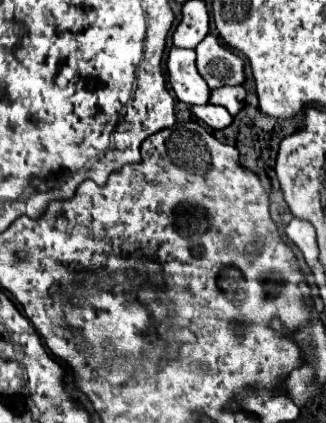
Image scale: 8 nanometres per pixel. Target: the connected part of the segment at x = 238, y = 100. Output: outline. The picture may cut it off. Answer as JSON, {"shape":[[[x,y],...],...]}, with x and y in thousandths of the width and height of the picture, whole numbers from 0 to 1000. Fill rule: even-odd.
{"shape":[[[681,203],[650,213],[644,246],[687,251],[712,274],[724,274],[748,251],[748,232],[755,232],[755,213],[742,203]]]}

